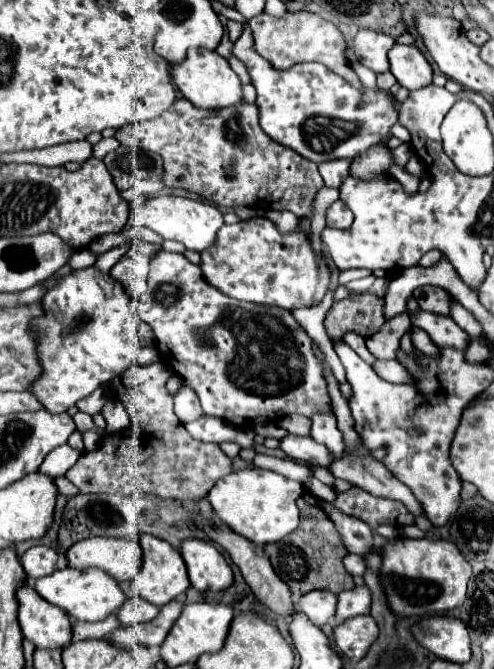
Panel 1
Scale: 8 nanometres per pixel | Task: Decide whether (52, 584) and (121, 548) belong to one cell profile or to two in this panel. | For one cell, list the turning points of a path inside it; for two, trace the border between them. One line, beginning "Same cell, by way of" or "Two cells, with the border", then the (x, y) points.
Two cells, with the border (67, 566), (79, 570), (86, 570), (91, 568), (102, 569), (102, 571), (105, 571), (108, 575), (110, 575), (110, 577), (113, 577), (119, 583)

